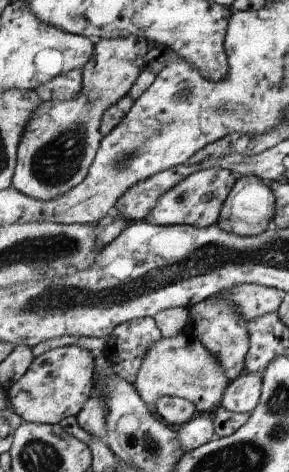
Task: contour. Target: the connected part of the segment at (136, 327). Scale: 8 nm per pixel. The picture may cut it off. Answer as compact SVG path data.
M154 317L131 320L113 330L103 353L112 361L115 372L135 386L143 360L162 338L163 332Z

